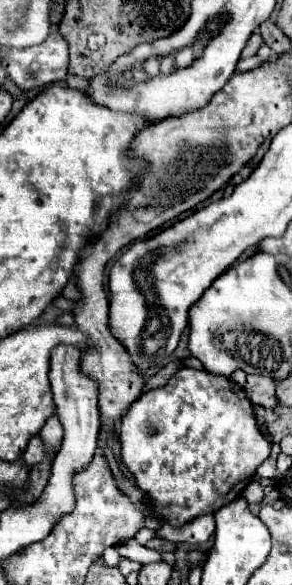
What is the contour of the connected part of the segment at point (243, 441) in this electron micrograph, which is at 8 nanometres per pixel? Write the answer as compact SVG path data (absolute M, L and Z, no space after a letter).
M183 367L175 373L173 383L175 385L169 381L165 387L143 393L143 397L131 405L127 415L121 419L119 439L123 463L135 475L137 485L151 497L155 511L171 525L183 525L197 515L215 513L237 499L251 483L255 469L269 457L271 443L257 425L253 405L247 399L245 389L237 385L235 391L229 377Z

